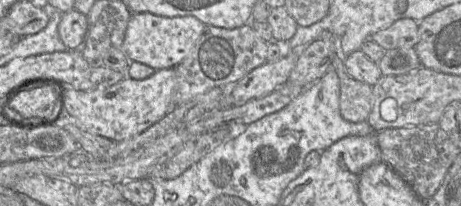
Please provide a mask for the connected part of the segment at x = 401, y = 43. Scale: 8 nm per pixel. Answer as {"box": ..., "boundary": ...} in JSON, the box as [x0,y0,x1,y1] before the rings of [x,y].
{"box":[370,18,420,51],"boundary":[[[402,18],[388,28],[372,34],[370,38],[386,51],[401,47],[414,47],[420,39],[418,27],[418,21]]]}

